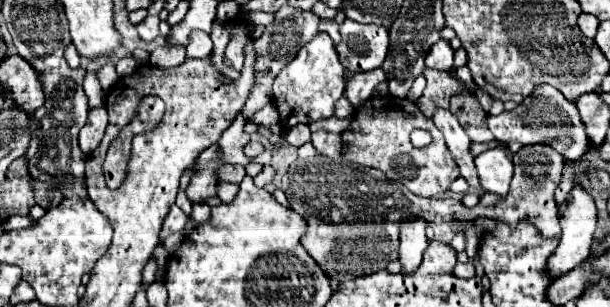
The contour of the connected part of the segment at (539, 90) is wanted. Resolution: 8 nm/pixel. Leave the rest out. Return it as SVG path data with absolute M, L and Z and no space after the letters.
M549 84L537 86L533 94L527 96L515 110L501 112L499 116L489 116L489 130L497 140L505 142L513 154L529 144L549 144L555 146L555 150L561 152L561 156L567 160L581 160L593 150L593 144L585 132L585 124L581 124L577 106Z

